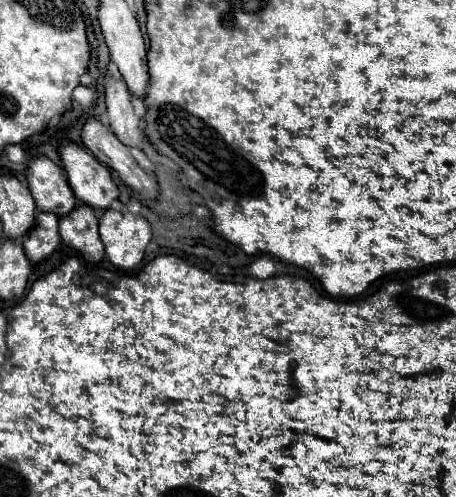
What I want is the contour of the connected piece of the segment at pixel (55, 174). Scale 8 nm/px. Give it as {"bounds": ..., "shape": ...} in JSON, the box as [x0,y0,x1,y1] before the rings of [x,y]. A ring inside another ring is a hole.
{"bounds":[26,157,76,217],"shape":[[[34,157],[26,171],[30,193],[36,209],[64,217],[76,207],[76,197],[66,181],[64,171],[46,157]]]}

